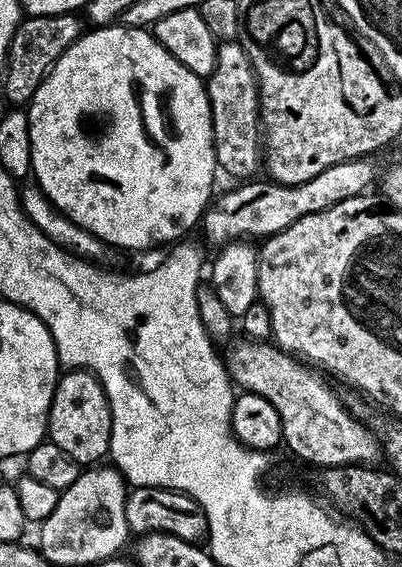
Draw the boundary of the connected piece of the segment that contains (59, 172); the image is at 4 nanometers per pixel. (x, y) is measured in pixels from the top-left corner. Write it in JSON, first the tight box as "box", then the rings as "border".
{"box":[28,25,218,250],"border":[[[104,25],[83,32],[82,36],[76,38],[64,51],[64,55],[60,55],[60,59],[54,61],[54,65],[51,67],[50,72],[47,73],[46,78],[42,80],[40,87],[36,91],[36,95],[31,99],[28,112],[30,114],[30,138],[32,139],[32,163],[30,164],[30,168],[32,170],[33,180],[36,182],[38,188],[44,191],[46,198],[49,199],[61,213],[68,215],[68,219],[72,219],[72,223],[84,227],[84,231],[96,235],[115,250],[150,249],[153,245],[168,244],[167,246],[169,246],[171,243],[177,243],[183,240],[183,238],[189,234],[186,232],[188,232],[193,225],[195,228],[195,226],[201,222],[202,214],[206,212],[212,201],[210,192],[214,189],[214,173],[216,174],[216,170],[218,169],[218,160],[214,154],[214,128],[212,127],[212,115],[210,114],[210,98],[206,94],[206,86],[203,78],[198,77],[192,71],[188,71],[188,67],[184,67],[184,63],[180,63],[180,59],[173,57],[172,54],[155,39],[153,32],[151,32],[149,28],[131,27],[128,25]]]}

